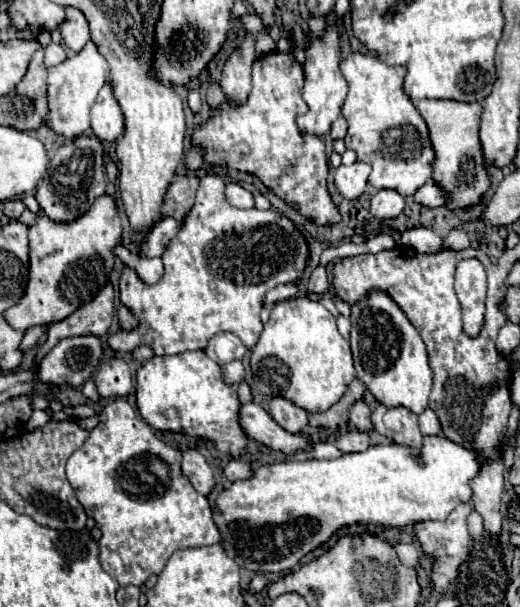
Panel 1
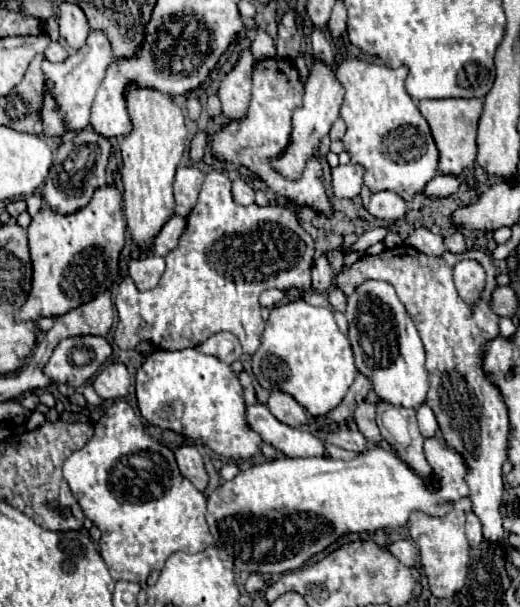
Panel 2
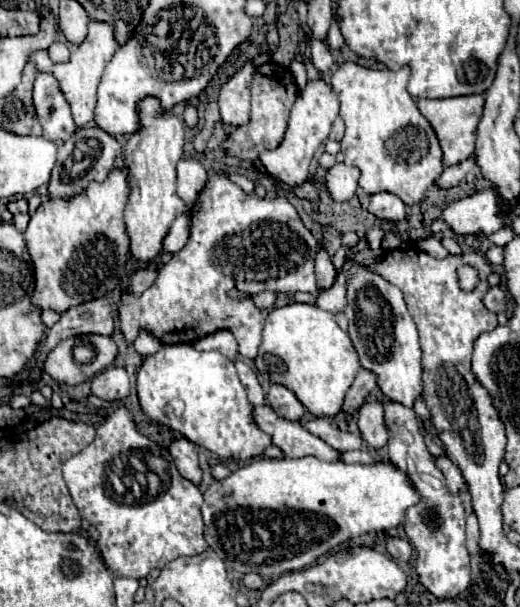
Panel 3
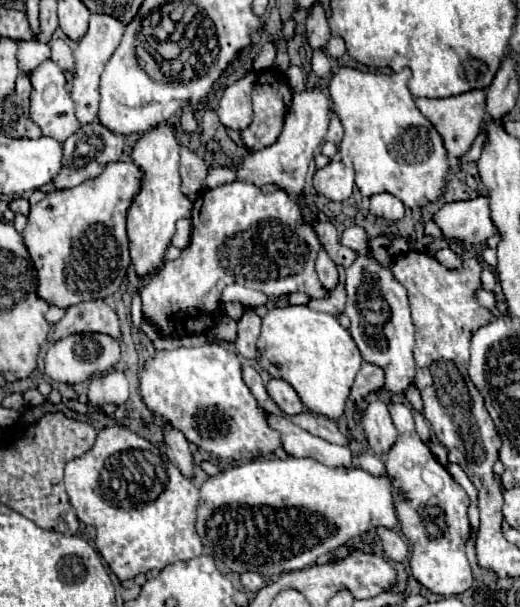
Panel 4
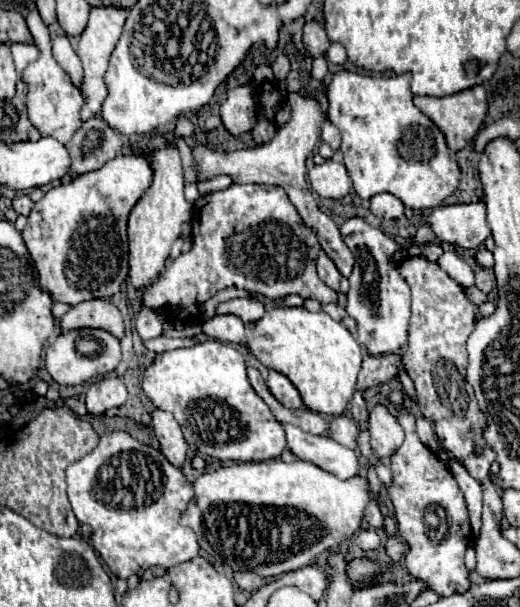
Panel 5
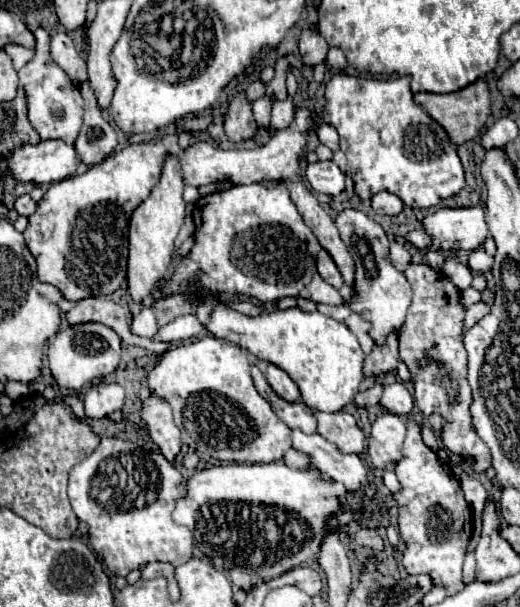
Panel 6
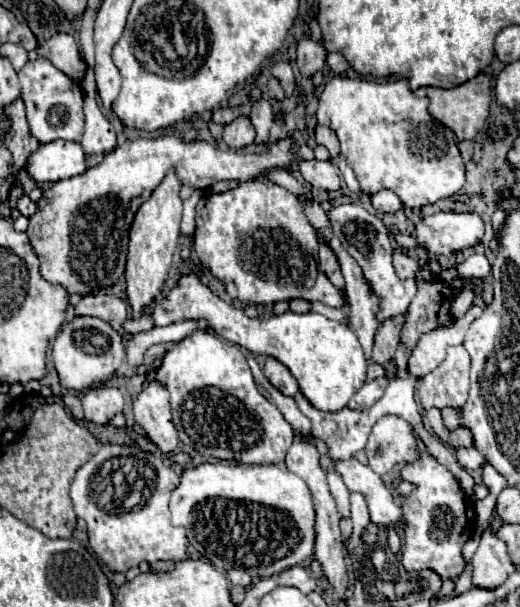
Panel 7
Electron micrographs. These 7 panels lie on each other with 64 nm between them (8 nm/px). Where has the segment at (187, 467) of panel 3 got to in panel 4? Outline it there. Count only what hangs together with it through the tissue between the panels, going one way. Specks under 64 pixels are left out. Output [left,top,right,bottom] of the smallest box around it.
[164,422,192,478]

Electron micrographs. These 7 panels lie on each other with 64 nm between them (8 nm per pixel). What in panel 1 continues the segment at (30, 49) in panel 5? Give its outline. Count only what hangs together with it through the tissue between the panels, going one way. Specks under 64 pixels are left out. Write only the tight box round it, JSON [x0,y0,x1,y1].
[46,40,108,138]

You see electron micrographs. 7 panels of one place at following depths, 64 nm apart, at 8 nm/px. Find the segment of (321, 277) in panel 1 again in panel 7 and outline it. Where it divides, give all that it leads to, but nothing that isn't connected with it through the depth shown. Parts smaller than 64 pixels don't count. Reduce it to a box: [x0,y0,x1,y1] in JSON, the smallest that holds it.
[320,242,344,288]

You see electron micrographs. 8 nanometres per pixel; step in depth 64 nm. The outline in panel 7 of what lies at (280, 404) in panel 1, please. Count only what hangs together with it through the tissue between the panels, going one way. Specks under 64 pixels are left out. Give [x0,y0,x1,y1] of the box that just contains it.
[264,356,298,396]

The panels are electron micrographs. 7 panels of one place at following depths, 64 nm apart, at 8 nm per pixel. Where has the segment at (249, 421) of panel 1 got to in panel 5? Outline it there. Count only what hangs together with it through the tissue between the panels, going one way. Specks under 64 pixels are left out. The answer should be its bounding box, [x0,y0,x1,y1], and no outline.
[284,424,360,480]

